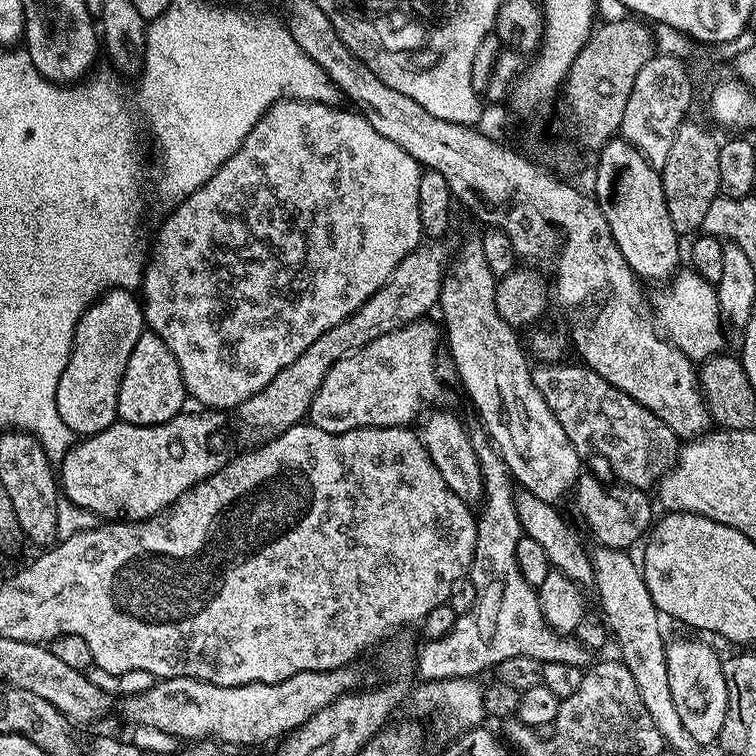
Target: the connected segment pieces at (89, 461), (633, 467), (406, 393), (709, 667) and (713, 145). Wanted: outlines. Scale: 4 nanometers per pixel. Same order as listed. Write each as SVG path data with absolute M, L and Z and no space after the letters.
M185 410L180 415L154 426L117 422L93 436L73 443L72 449L58 464L58 484L63 499L108 522L145 520L172 507L184 492L210 478L222 466L222 459L212 449L212 439L220 432L219 415L208 410Z
M540 362L532 368L532 381L538 386L538 394L546 398L546 406L554 410L554 418L562 422L562 430L566 430L566 438L578 450L582 458L600 456L604 458L617 481L629 487L643 490L651 489L665 472L675 464L679 456L680 438L648 407L642 406L630 394L618 390L606 378L599 376L594 370L584 367L579 362Z
M428 318L415 320L390 334L382 334L382 338L374 338L374 342L334 362L326 378L322 378L314 402L310 402L307 419L327 432L411 425L411 420L425 411L424 403L440 396L436 347L439 344L441 347L442 332L430 321Z
M669 639L666 644L666 666L670 674L670 694L674 698L678 718L682 718L682 726L690 732L690 738L697 740L702 746L714 743L719 736L721 739L728 723L728 687L722 656L704 640Z
M691 122L680 125L674 146L670 146L670 154L666 157L666 166L660 172L662 190L666 194L666 210L670 210L670 222L674 222L674 230L678 234L699 233L704 226L706 210L710 210L710 202L714 202L720 195L719 149L718 140L702 125Z

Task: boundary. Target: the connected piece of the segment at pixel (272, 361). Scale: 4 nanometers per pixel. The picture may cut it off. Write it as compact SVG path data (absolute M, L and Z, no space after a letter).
M280 100L261 116L259 122L246 134L242 146L218 169L194 194L183 197L181 203L164 220L160 233L156 236L156 249L144 265L142 281L142 307L144 323L147 331L158 334L166 346L170 346L170 354L178 362L178 370L182 374L184 391L189 397L197 400L197 405L208 410L228 408L235 410L246 398L254 398L258 390L262 390L278 374L278 370L286 370L314 338L326 334L330 326L338 326L342 318L346 318L366 298L370 298L388 281L390 274L422 242L420 231L420 215L418 214L418 182L421 166L402 146L390 142L390 138L382 138L374 126L359 111L343 112L343 107L330 104L318 104L310 100Z

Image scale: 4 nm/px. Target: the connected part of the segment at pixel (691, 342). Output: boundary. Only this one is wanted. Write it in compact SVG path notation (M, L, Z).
M680 270L667 281L665 288L668 289L656 296L654 316L672 347L693 362L703 362L717 355L723 349L720 347L724 344L724 332L720 329L722 317L713 284L694 271Z

